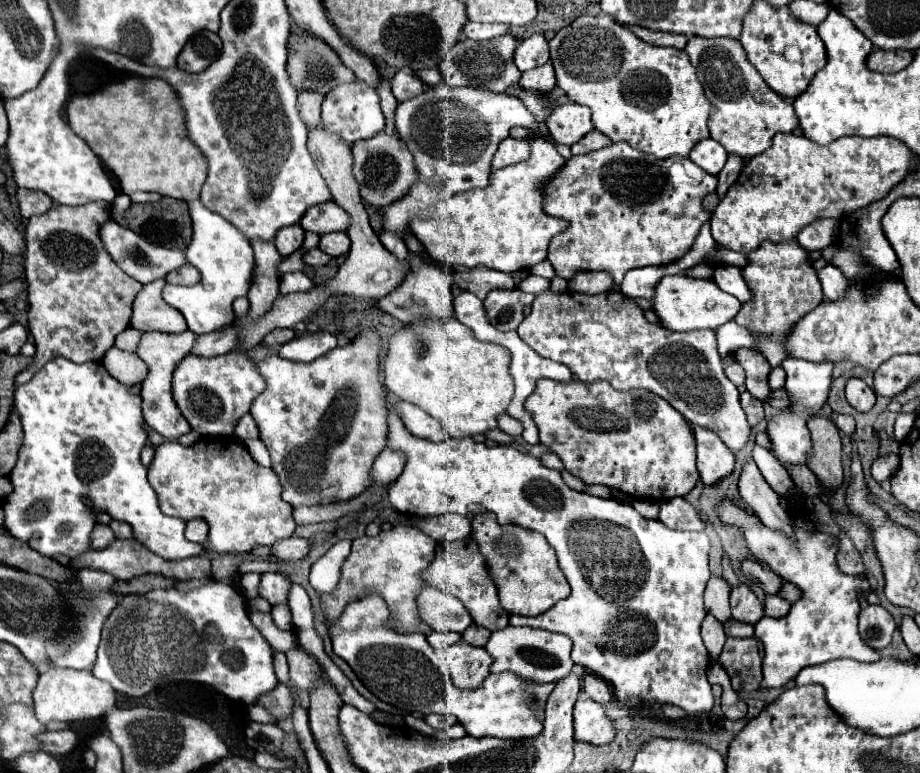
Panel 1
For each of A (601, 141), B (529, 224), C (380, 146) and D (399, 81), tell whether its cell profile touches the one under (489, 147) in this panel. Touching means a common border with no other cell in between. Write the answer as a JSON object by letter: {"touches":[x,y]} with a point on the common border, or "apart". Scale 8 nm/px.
{"A":"apart","B":{"touches":[456,193]},"C":{"touches":[411,155]},"D":{"touches":[413,97]}}

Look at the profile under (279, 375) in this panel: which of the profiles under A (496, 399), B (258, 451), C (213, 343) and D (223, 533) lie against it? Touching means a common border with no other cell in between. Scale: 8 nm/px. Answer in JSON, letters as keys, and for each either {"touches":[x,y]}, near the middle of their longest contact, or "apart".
{"A":{"touches":[381,377]},"B":{"touches":[267,450]},"C":"apart","D":{"touches":[281,487]}}

